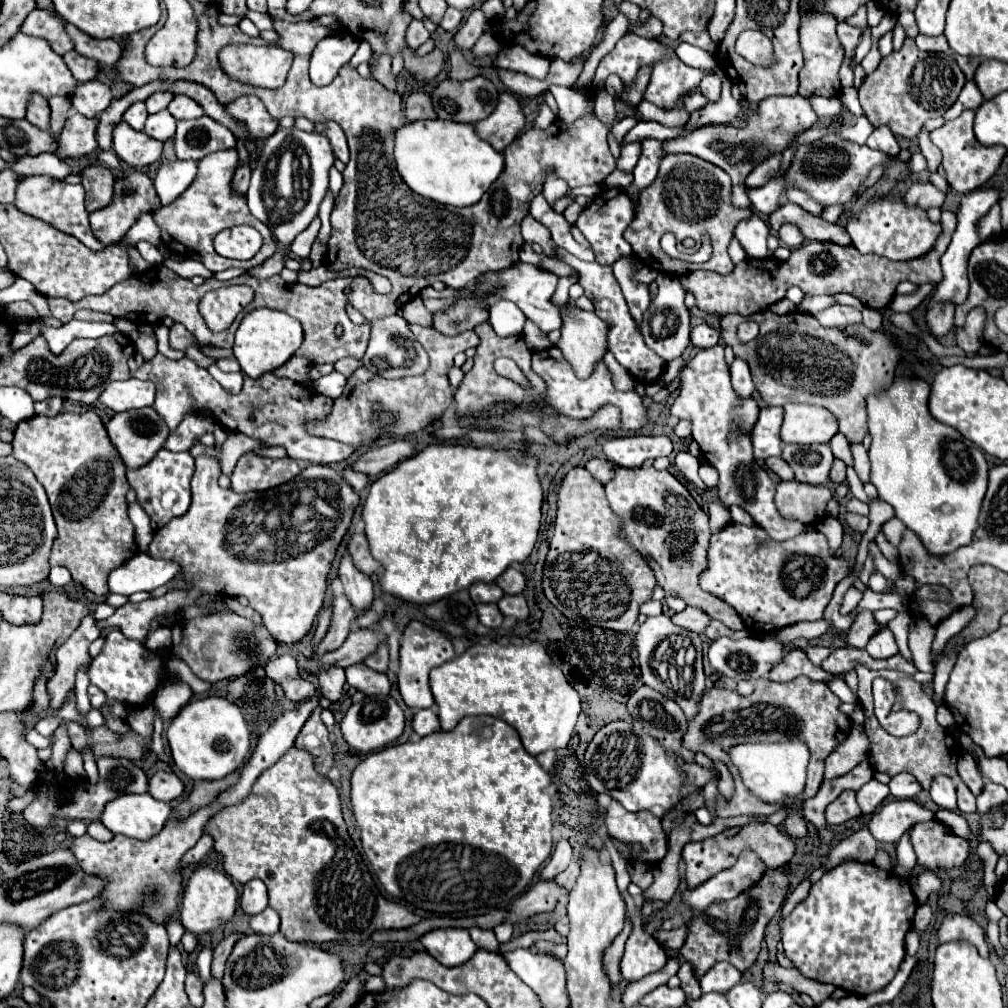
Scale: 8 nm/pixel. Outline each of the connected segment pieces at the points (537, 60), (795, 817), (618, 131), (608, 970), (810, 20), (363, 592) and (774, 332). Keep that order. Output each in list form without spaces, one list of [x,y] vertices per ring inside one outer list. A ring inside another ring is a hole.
[[[505,46],[505,48],[501,48],[497,58],[495,58],[495,64],[499,68],[523,72],[523,74],[539,78],[539,80],[545,78],[547,70],[549,70],[549,60],[531,54],[525,48],[521,48],[521,46]]]
[[[793,812],[785,820],[785,832],[791,834],[793,838],[801,838],[807,834],[807,820],[803,818],[801,812]]]
[[[625,116],[621,122],[617,122],[617,124],[613,126],[613,136],[615,136],[615,140],[621,144],[623,138],[625,138],[625,134],[627,134],[635,124],[637,124],[637,120],[635,120],[633,116]]]
[[[629,916],[625,918],[625,928],[621,930],[621,934],[613,940],[613,944],[603,952],[603,968],[605,968],[605,974],[611,982],[611,988],[615,988],[619,982],[621,982],[621,968],[619,968],[619,962],[623,958],[623,946],[627,942],[631,934],[631,920]]]
[[[799,10],[801,24],[799,24],[799,38],[801,38],[801,50],[805,56],[805,66],[799,72],[799,92],[801,94],[815,94],[831,98],[839,92],[839,66],[843,62],[843,46],[835,34],[837,20],[829,12],[817,12],[817,10]]]
[[[343,554],[339,564],[339,580],[343,582],[345,596],[351,600],[355,610],[363,614],[363,610],[373,602],[373,582],[369,576],[359,572],[349,554]]]
[[[767,310],[747,316],[747,320],[759,324],[761,332],[751,342],[739,342],[737,326],[743,320],[741,314],[723,316],[719,322],[721,336],[725,344],[733,348],[735,356],[747,358],[761,398],[769,406],[785,406],[787,402],[823,406],[839,420],[839,432],[845,434],[851,444],[863,442],[863,436],[867,434],[865,398],[891,384],[895,368],[903,356],[895,338],[885,330],[869,330],[863,324],[839,330],[821,326],[817,318],[805,312],[777,316]],[[843,332],[861,334],[869,344],[861,344],[857,338],[845,336]]]

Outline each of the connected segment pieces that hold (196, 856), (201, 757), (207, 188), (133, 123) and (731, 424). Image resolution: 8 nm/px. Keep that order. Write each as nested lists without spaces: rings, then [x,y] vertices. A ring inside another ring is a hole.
[[[203,834],[203,836],[199,838],[199,842],[197,842],[197,844],[195,844],[195,846],[181,858],[181,868],[199,862],[211,848],[213,848],[213,838],[209,838],[207,834]]]
[[[223,696],[191,700],[167,728],[175,766],[193,780],[219,780],[239,768],[249,752],[249,724],[239,706]]]
[[[221,150],[217,154],[209,154],[203,160],[197,162],[197,176],[191,182],[191,186],[181,194],[181,198],[177,198],[177,202],[173,202],[173,206],[163,206],[159,210],[153,212],[155,222],[161,228],[161,240],[163,244],[179,258],[193,258],[205,264],[205,268],[209,268],[211,272],[221,272],[227,268],[243,268],[249,270],[253,266],[263,264],[267,258],[273,256],[275,244],[273,244],[273,236],[271,230],[259,222],[255,216],[249,214],[247,202],[245,202],[245,194],[237,194],[233,190],[233,174],[237,170],[237,150]],[[239,224],[247,224],[259,230],[259,234],[263,236],[263,246],[257,252],[255,258],[241,262],[241,260],[229,260],[223,258],[215,252],[213,248],[213,238],[219,230],[225,230],[229,226],[239,226]]]
[[[137,102],[133,106],[127,108],[127,112],[123,114],[123,120],[133,128],[133,130],[143,130],[143,124],[147,120],[147,110],[145,110],[145,102]]]
[[[713,346],[699,350],[693,360],[681,370],[679,376],[681,390],[671,406],[671,414],[679,420],[691,422],[691,436],[699,444],[703,458],[719,470],[719,498],[725,506],[739,504],[751,518],[769,532],[773,540],[789,540],[797,534],[813,528],[813,524],[803,524],[795,518],[781,518],[773,502],[773,480],[767,470],[755,462],[751,446],[751,430],[759,416],[759,406],[753,398],[737,398],[731,386],[729,366],[725,362],[723,346]]]

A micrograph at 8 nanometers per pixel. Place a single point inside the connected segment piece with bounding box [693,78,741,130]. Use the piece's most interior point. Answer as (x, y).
(728, 110)

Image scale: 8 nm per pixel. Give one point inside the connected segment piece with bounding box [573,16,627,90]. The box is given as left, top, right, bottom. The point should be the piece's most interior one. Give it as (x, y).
(617, 27)

